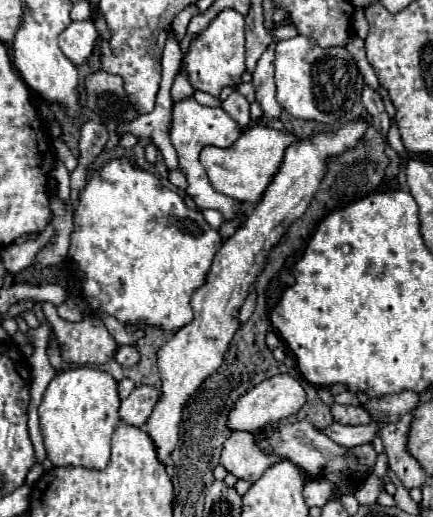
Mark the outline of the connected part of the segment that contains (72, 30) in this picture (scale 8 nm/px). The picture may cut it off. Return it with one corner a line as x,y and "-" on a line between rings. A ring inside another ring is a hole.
90,20
72,22
58,36
58,46
62,48
66,58
70,58
78,66
92,54
96,36
98,36
98,32
96,32
96,28
94,28
94,24

